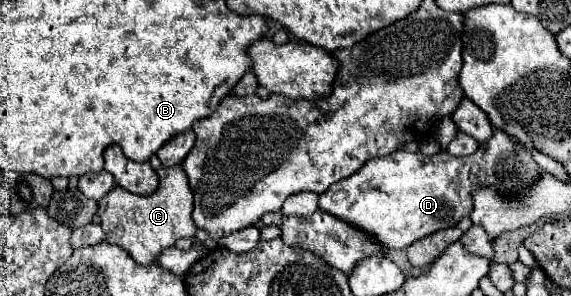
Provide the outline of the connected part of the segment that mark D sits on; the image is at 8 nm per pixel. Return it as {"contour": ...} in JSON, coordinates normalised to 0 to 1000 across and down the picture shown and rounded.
{"contour":[[[867,439],[853,480],[839,486],[835,514],[814,534],[793,534],[783,514],[741,527],[709,507],[653,534],[611,601],[576,628],[559,662],[559,703],[646,784],[674,845],[706,845],[765,777],[800,764],[807,736],[821,730],[828,709],[825,649],[863,635],[877,662],[905,669],[912,642],[944,608],[944,588],[947,568],[933,527],[895,459]]]}

